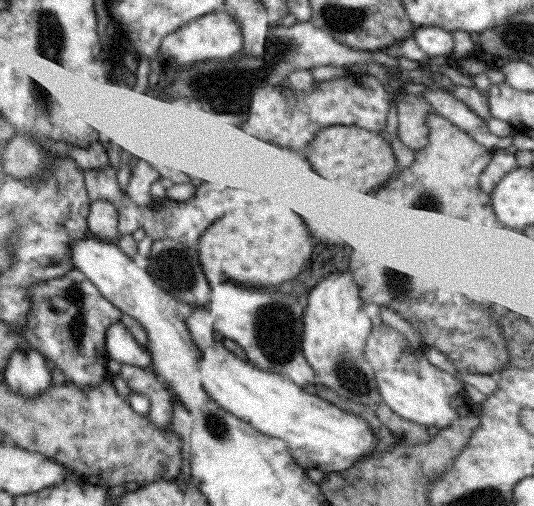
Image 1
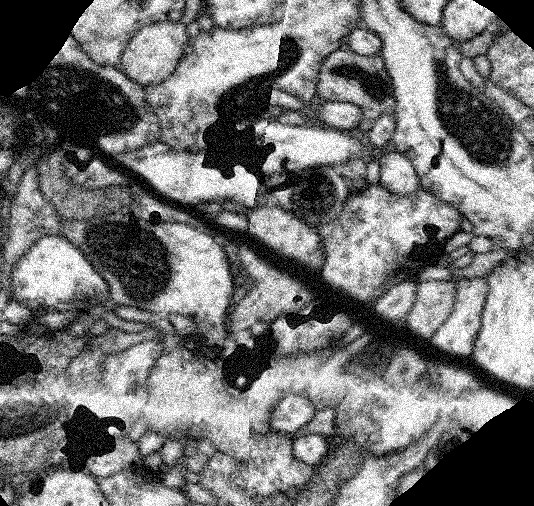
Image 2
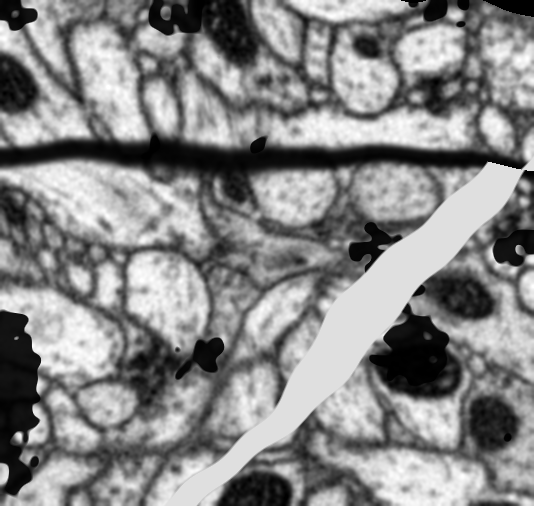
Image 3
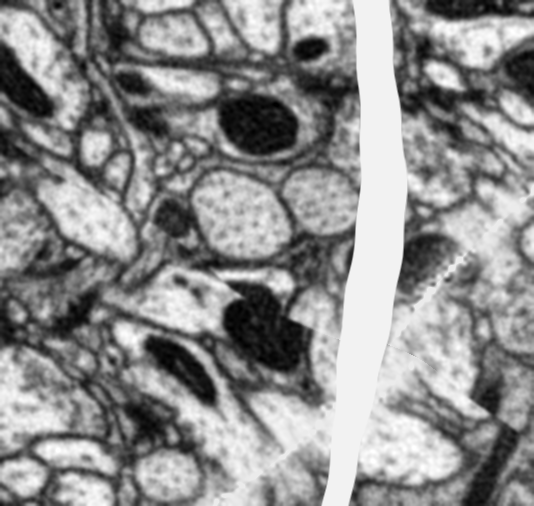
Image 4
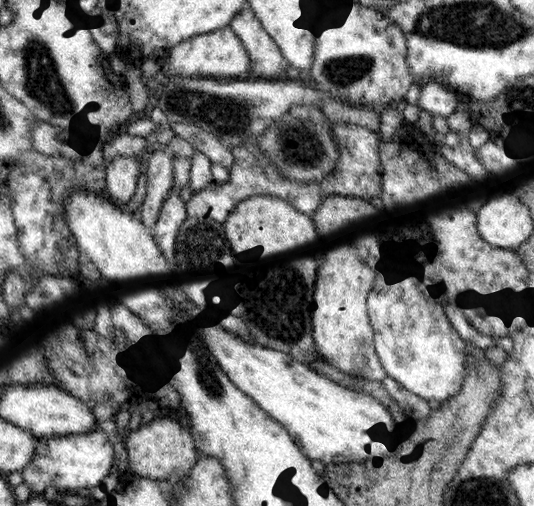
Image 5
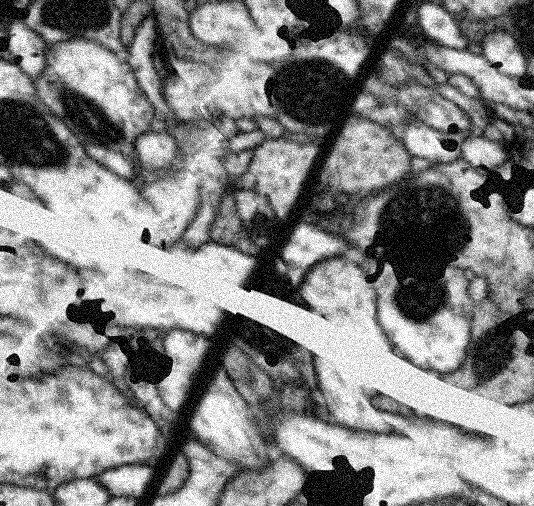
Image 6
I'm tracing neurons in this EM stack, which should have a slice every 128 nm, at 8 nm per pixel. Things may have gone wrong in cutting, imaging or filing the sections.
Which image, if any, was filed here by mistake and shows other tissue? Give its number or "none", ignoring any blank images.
none

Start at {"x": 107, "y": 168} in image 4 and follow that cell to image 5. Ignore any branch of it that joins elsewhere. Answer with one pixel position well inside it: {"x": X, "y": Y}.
{"x": 160, "y": 171}

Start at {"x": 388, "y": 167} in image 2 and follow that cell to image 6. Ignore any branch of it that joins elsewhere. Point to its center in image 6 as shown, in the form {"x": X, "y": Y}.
{"x": 157, "y": 149}

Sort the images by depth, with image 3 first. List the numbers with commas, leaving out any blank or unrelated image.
3, 6, 4, 5, 1, 2

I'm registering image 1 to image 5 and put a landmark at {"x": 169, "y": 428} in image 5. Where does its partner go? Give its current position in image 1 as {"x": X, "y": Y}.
{"x": 160, "y": 484}

